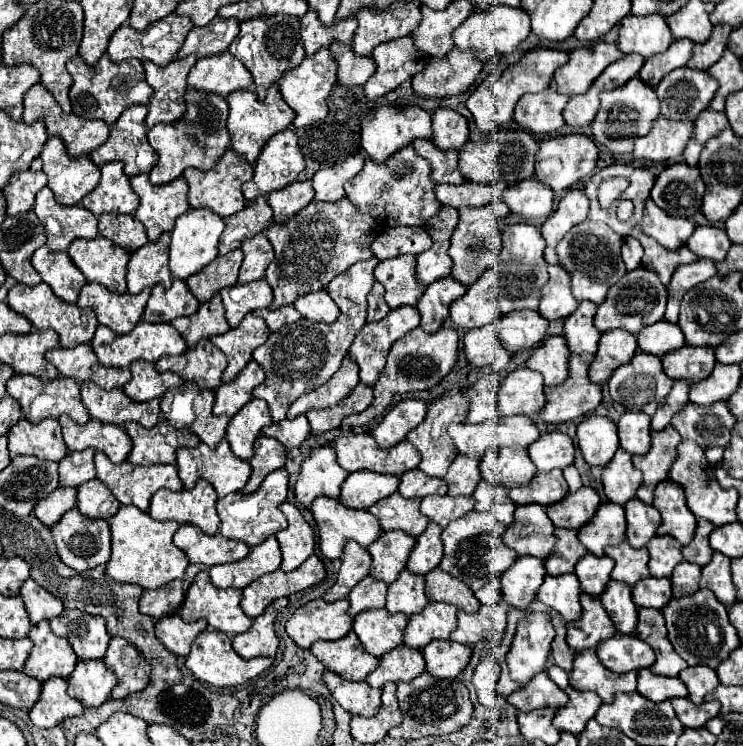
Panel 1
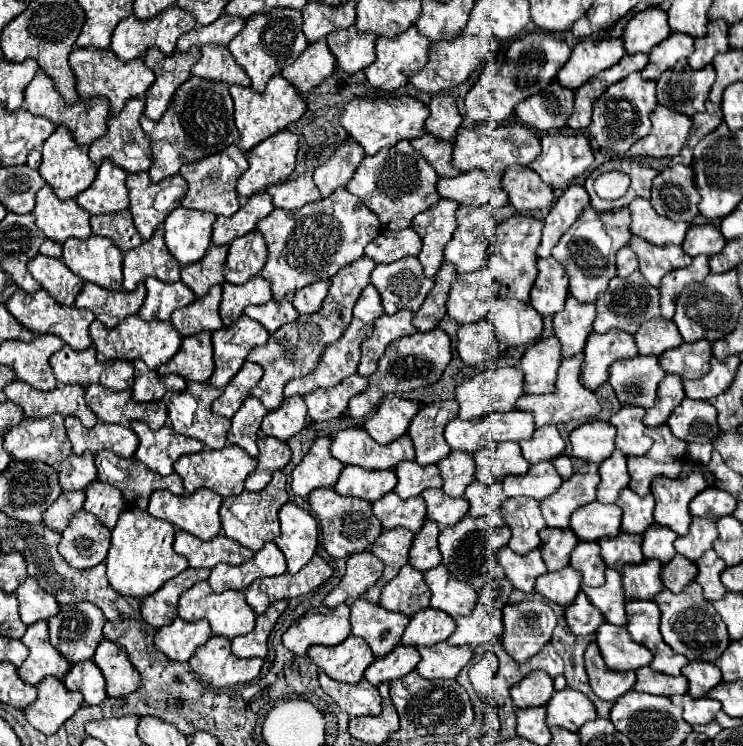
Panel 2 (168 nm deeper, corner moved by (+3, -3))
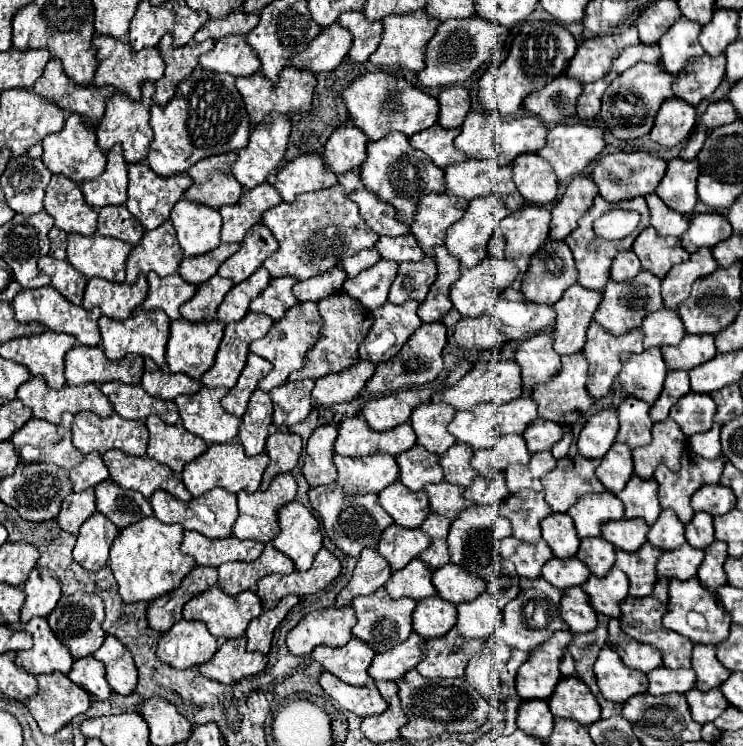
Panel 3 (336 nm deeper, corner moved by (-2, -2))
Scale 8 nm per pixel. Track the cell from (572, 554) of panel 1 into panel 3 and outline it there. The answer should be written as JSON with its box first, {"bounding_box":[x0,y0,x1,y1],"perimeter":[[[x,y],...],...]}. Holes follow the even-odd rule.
{"bounding_box":[542,514,580,558],"perimeter":[[[550,514],[542,520],[542,538],[552,548],[554,556],[570,558],[578,552],[580,538],[568,514]]]}

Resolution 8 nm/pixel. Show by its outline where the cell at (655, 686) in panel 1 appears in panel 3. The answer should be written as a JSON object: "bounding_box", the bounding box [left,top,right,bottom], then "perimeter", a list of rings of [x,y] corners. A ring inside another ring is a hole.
{"bounding_box":[648,668,696,696],"perimeter":[[[656,668],[648,674],[650,686],[648,692],[652,696],[662,696],[670,692],[684,694],[696,686],[696,674],[692,670],[670,670],[670,668]]]}

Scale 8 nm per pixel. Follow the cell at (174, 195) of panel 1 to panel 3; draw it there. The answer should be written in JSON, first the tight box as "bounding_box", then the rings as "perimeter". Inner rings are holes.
{"bounding_box":[126,162,192,230],"perimeter":[[[138,162],[138,164],[130,164],[128,166],[128,176],[130,176],[130,186],[128,186],[128,200],[126,200],[126,208],[130,210],[130,214],[134,214],[142,226],[146,230],[154,230],[158,228],[162,222],[166,222],[170,218],[170,210],[172,206],[182,198],[184,190],[192,184],[192,178],[184,172],[184,174],[174,174],[174,176],[158,176],[146,162]]]}

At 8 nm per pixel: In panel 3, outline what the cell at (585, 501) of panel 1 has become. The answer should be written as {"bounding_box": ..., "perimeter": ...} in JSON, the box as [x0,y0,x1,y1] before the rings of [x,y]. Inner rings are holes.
{"bounding_box":[542,454,606,512],"perimeter":[[[580,454],[560,458],[556,468],[548,472],[542,480],[546,502],[552,512],[566,512],[584,494],[606,490],[596,478],[596,468],[600,460],[584,458]]]}

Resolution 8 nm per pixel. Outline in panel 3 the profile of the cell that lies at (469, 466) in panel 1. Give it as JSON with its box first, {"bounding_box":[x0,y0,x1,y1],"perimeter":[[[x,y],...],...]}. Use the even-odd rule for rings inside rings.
{"bounding_box":[440,442,476,486],"perimeter":[[[456,442],[440,456],[440,466],[444,470],[444,480],[456,486],[468,486],[476,478],[476,470],[470,466],[472,446]]]}

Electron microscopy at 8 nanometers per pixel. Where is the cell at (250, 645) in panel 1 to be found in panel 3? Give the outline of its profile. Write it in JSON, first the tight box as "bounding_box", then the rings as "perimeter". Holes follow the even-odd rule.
{"bounding_box":[246,596,298,654],"perimeter":[[[286,596],[280,600],[272,610],[262,612],[258,618],[254,618],[246,630],[246,640],[248,640],[248,650],[250,652],[262,652],[268,654],[270,644],[272,644],[272,634],[274,628],[286,618],[288,610],[298,604],[298,596]]]}

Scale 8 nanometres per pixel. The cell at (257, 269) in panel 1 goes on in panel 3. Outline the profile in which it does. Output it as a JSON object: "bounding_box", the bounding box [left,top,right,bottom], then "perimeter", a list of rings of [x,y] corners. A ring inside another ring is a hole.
{"bounding_box":[218,222,278,284],"perimeter":[[[258,222],[246,232],[240,244],[240,250],[218,268],[218,274],[240,284],[248,280],[254,274],[254,270],[260,268],[262,262],[276,252],[276,248],[278,248],[278,242],[272,236],[272,232],[264,228],[262,222]]]}

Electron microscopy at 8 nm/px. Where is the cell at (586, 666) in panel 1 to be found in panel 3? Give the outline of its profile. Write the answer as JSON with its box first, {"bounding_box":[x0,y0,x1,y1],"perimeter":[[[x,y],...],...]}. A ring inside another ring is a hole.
{"bounding_box":[594,648,648,704],"perimeter":[[[602,648],[594,664],[598,688],[606,700],[624,704],[636,694],[644,694],[648,688],[648,678],[644,672],[626,668],[620,656],[610,648]]]}

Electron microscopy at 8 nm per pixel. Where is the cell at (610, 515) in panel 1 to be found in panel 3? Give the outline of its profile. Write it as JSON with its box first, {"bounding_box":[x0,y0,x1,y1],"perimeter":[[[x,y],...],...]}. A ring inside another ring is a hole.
{"bounding_box":[568,492,624,536],"perimeter":[[[598,492],[596,496],[584,496],[578,500],[568,514],[572,516],[578,536],[600,536],[600,526],[610,520],[620,520],[624,516],[622,502],[612,492]]]}

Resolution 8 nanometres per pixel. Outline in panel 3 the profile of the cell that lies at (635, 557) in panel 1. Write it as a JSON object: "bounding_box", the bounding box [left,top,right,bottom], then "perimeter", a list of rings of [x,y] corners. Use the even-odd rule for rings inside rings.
{"bounding_box":[602,518,648,552],"perimeter":[[[620,518],[618,522],[608,522],[602,528],[602,538],[626,552],[636,552],[646,542],[646,534],[648,524],[644,524],[644,520]]]}

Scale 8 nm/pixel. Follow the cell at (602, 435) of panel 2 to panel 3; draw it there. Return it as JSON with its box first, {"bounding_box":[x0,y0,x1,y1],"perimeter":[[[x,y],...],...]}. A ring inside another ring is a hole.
{"bounding_box":[578,408,618,458],"perimeter":[[[602,408],[598,414],[588,418],[580,436],[578,452],[586,458],[602,458],[610,450],[618,434],[618,412],[616,408]]]}

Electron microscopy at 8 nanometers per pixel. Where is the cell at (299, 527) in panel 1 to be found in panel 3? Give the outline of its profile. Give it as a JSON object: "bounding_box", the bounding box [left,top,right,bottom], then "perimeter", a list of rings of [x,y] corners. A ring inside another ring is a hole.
{"bounding_box":[272,500,322,570],"perimeter":[[[292,500],[278,510],[280,532],[272,540],[272,546],[286,554],[296,570],[308,570],[314,556],[322,548],[322,534],[314,514],[300,502]]]}

